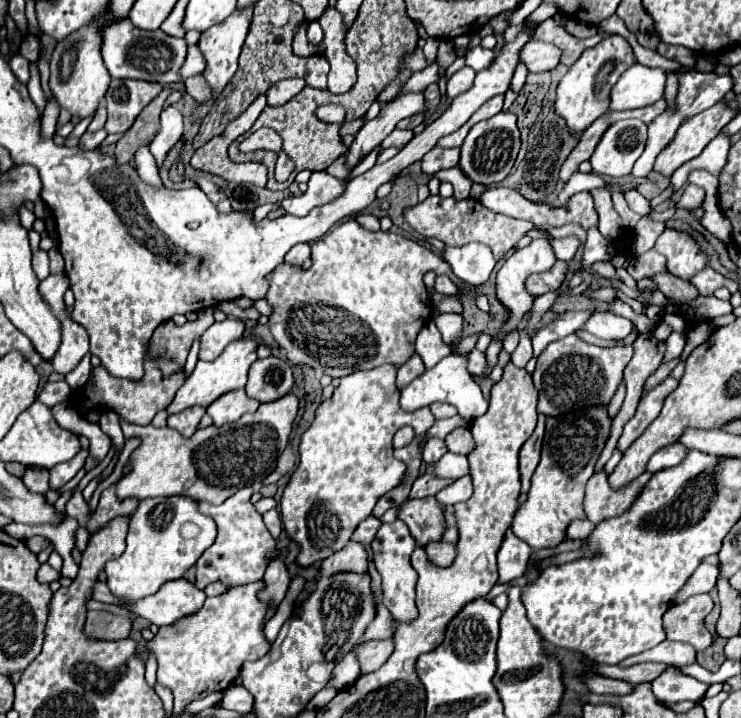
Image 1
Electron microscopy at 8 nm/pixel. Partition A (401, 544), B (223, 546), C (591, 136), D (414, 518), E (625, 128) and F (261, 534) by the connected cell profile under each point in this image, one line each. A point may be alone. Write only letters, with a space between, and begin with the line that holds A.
A
B F
C
D
E

